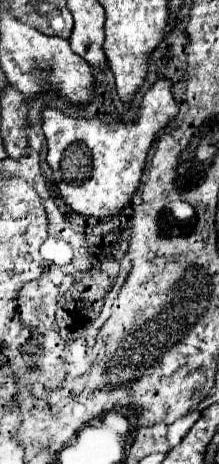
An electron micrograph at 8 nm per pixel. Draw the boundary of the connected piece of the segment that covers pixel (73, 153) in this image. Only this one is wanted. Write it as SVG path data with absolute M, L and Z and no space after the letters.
M158 80L152 90L144 94L140 118L134 124L106 122L108 116L78 120L52 108L42 112L42 130L48 140L48 164L54 172L60 196L76 214L108 218L118 216L124 206L130 204L140 186L140 176L152 142L158 132L178 116L178 104L174 102L170 88L168 80Z

